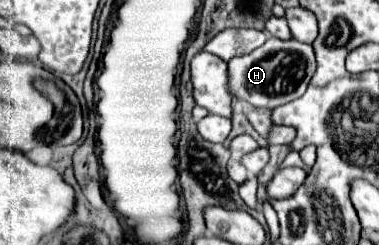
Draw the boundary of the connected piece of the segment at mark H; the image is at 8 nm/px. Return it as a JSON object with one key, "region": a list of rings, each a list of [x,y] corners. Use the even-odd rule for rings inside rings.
{"region":[[[270,37],[262,47],[254,49],[248,55],[234,57],[228,63],[230,91],[236,97],[252,103],[254,107],[266,107],[266,109],[276,109],[284,103],[302,97],[314,71],[316,71],[316,59],[312,45],[294,39],[282,41],[276,37]]]}

